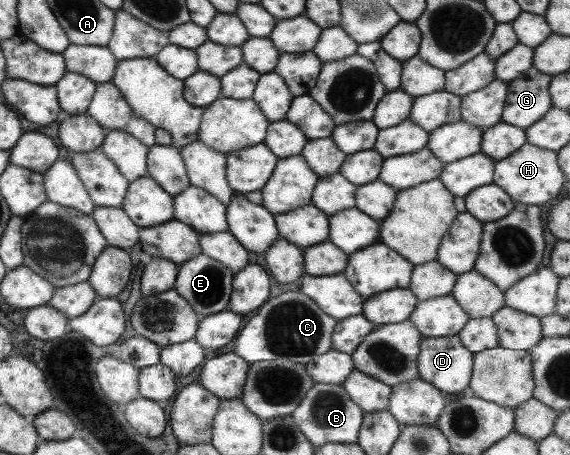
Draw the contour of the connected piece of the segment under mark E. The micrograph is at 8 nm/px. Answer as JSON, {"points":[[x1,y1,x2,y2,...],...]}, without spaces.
{"points":[[198,254,178,266,173,289,192,307,199,320,202,320,205,316,226,309,231,293,232,277,233,272,220,262,204,254]]}

